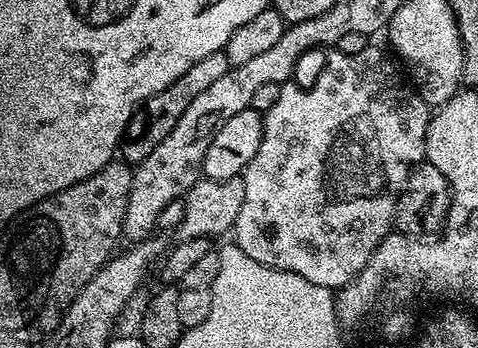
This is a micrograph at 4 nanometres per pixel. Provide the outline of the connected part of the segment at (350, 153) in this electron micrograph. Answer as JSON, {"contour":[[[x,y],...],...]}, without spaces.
{"contour":[[[377,45],[363,49],[363,53],[348,55],[333,49],[328,55],[329,60],[326,61],[321,76],[309,88],[296,87],[296,82],[293,81],[281,84],[281,92],[275,105],[264,112],[263,139],[259,141],[255,157],[251,157],[240,176],[243,181],[243,205],[239,208],[239,217],[235,217],[233,222],[231,239],[239,249],[243,249],[243,253],[247,253],[247,257],[259,261],[259,265],[267,265],[287,273],[299,273],[299,277],[307,277],[311,285],[340,289],[347,286],[365,268],[371,253],[375,253],[377,246],[394,230],[393,211],[396,209],[396,201],[409,184],[413,168],[425,159],[425,138],[431,108],[406,80],[406,84],[401,80],[400,73],[393,68],[394,60],[389,60]]]}

